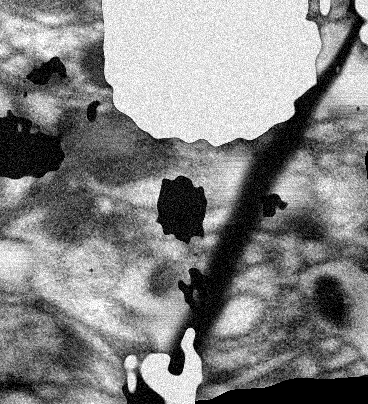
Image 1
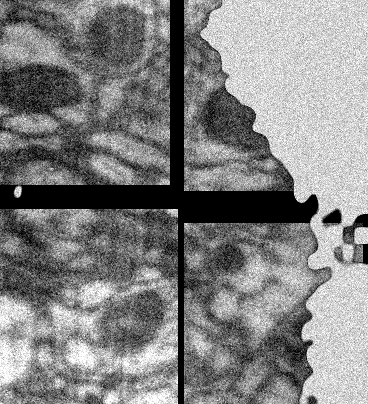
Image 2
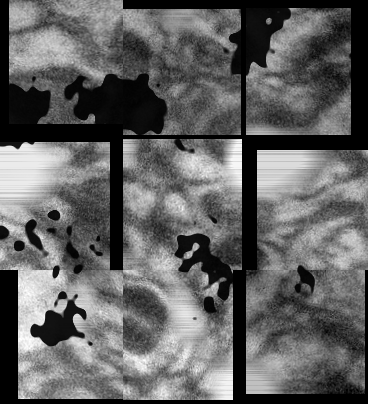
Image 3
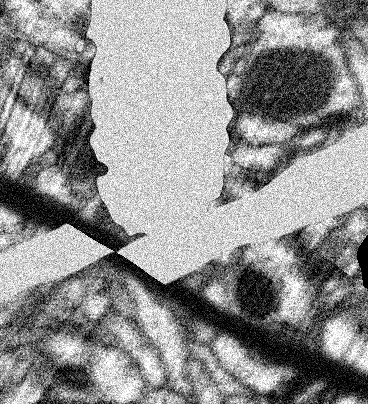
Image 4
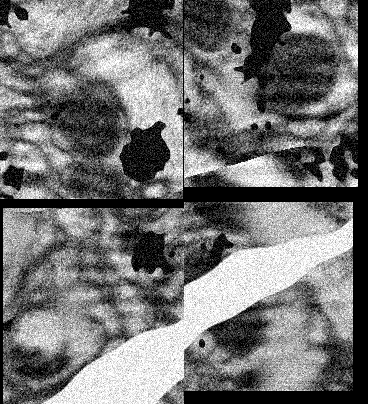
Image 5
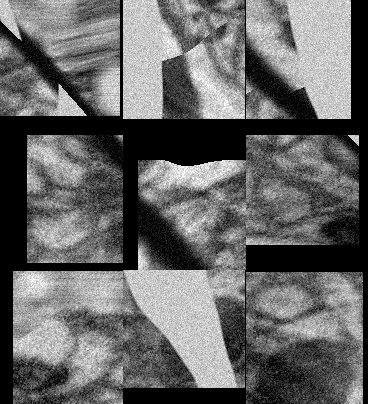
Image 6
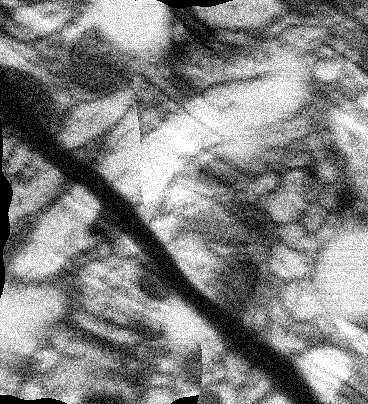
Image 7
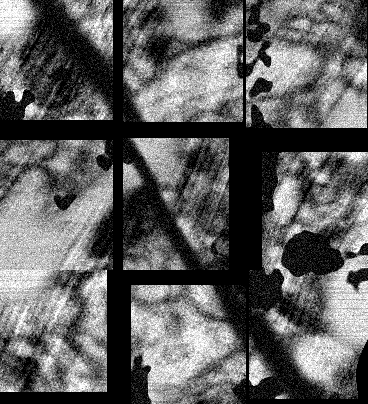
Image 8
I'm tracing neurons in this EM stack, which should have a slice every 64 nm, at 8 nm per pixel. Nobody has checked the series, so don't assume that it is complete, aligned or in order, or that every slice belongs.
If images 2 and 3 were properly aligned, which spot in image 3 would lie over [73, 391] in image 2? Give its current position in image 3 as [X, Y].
[113, 377]

